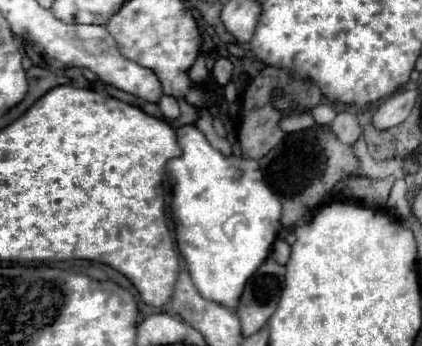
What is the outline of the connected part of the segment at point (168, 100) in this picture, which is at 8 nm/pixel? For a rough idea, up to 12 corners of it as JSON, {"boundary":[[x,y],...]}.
{"boundary":[[163,95],[159,109],[165,119],[179,117],[179,105],[175,97]]}

